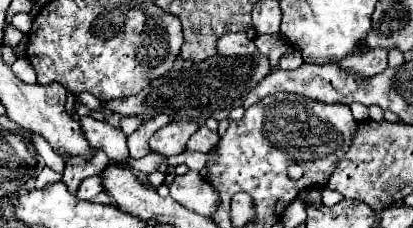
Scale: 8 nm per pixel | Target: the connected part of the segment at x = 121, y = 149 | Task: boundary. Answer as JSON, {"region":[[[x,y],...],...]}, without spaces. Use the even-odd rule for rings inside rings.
{"region":[[[81,116],[79,124],[91,148],[105,150],[109,160],[113,160],[115,164],[121,164],[129,158],[127,144],[125,144],[127,138],[121,128],[115,128],[105,120],[95,120],[93,116]]]}

